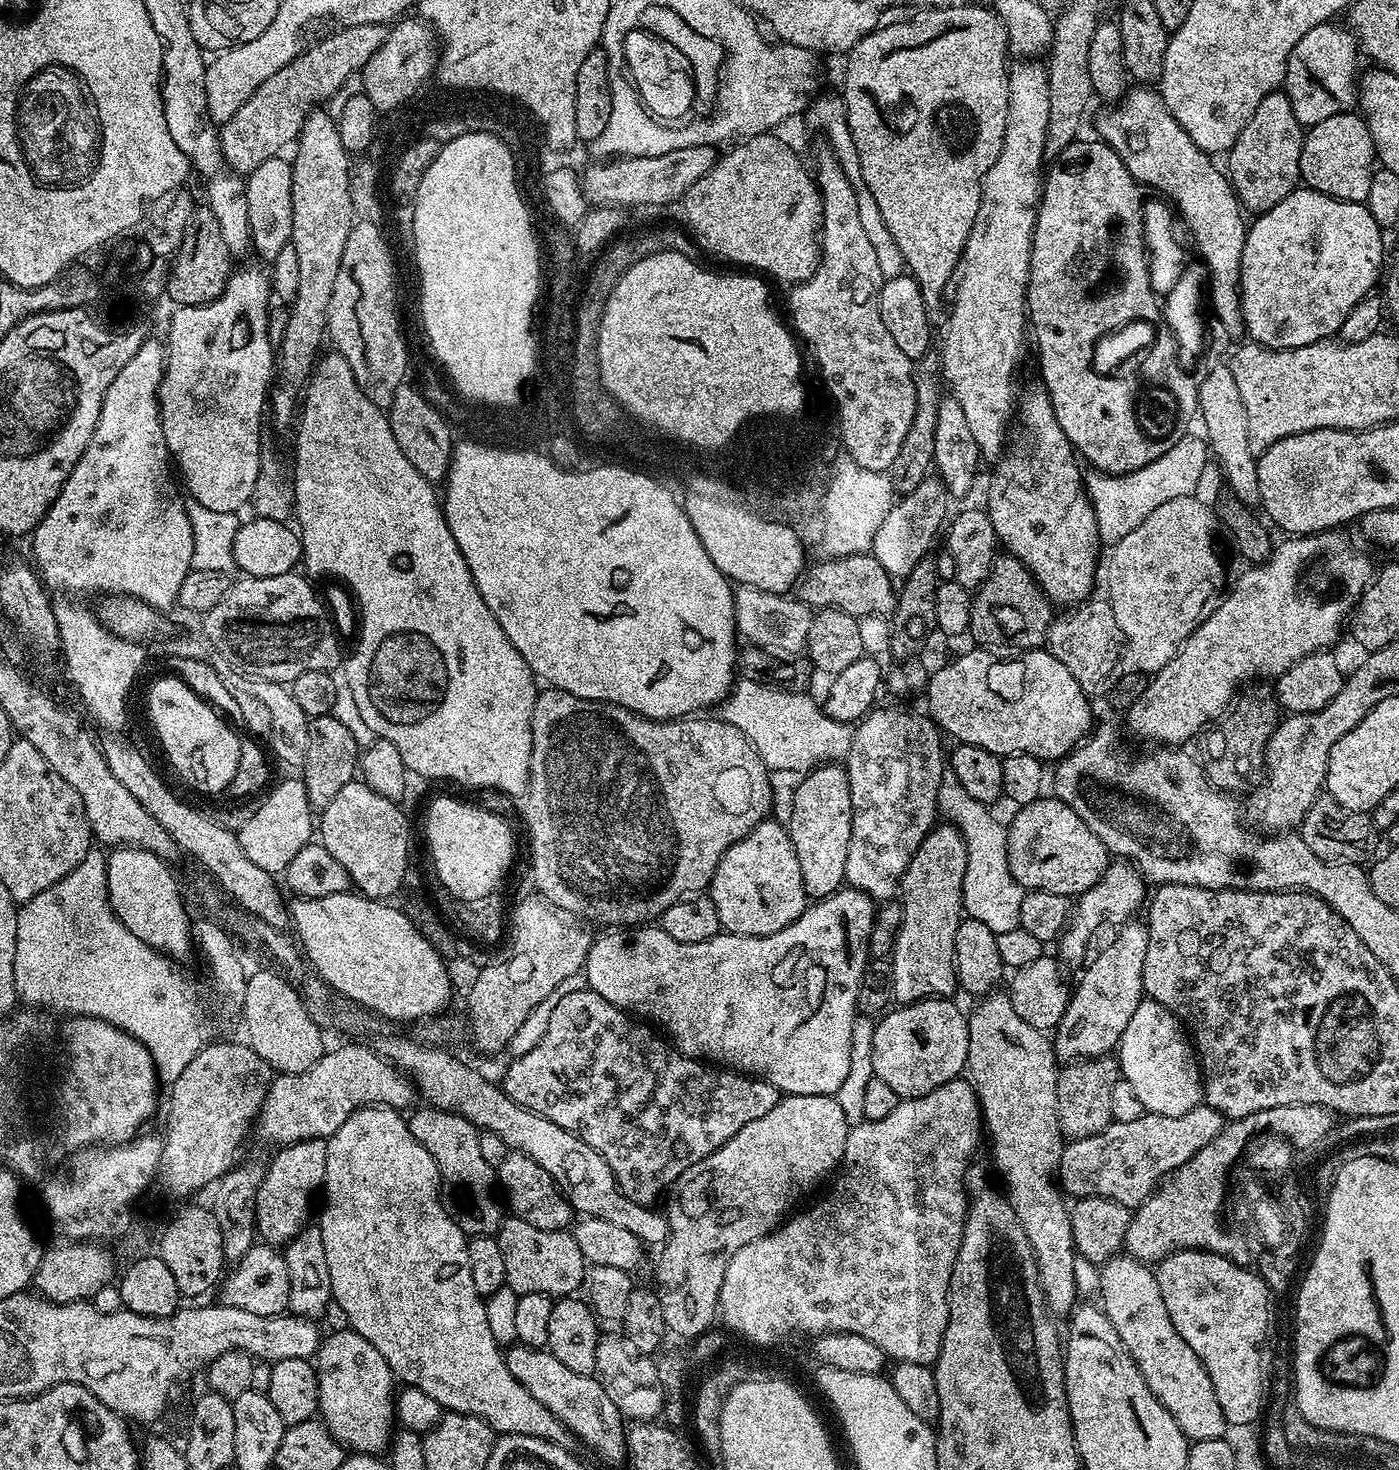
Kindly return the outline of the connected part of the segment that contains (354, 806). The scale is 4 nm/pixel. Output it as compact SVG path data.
M353 778L338 790L334 802L318 816L319 843L330 850L330 855L346 870L351 887L370 900L387 901L392 898L388 896L395 897L405 887L408 820L400 806L397 801L378 794L363 779Z

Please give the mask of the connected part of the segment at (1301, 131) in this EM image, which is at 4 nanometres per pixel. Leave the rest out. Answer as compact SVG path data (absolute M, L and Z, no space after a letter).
M1282 90L1266 94L1258 102L1258 110L1242 126L1242 134L1238 134L1234 146L1226 153L1228 183L1245 213L1259 214L1278 206L1301 183L1300 159L1305 135L1305 125L1294 118L1290 98Z

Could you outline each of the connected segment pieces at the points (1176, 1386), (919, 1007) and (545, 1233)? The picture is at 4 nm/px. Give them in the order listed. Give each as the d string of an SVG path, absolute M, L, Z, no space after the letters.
M1113 1256L1100 1268L1098 1300L1114 1330L1118 1330L1118 1338L1122 1338L1126 1350L1134 1358L1142 1378L1146 1378L1146 1386L1150 1386L1154 1398L1170 1410L1174 1422L1178 1422L1189 1441L1221 1439L1229 1425L1222 1414L1222 1406L1218 1406L1210 1374L1206 1374L1206 1366L1198 1354L1186 1346L1182 1334L1174 1330L1166 1302L1162 1302L1155 1271L1133 1256Z
M952 998L916 1000L885 1011L876 1020L872 1074L882 1078L901 1100L917 1100L965 1071L970 1046L968 1016L954 1001Z
M509 1215L501 1219L500 1229L494 1235L502 1250L502 1259L506 1265L504 1283L507 1288L514 1290L517 1296L546 1294L553 1298L563 1298L579 1293L583 1289L586 1261L582 1250L578 1250L578 1242L574 1242L571 1231L538 1230L538 1226L530 1226L530 1222L522 1222L522 1218Z

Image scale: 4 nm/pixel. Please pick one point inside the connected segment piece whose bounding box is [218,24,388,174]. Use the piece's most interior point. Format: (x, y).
(273, 116)

